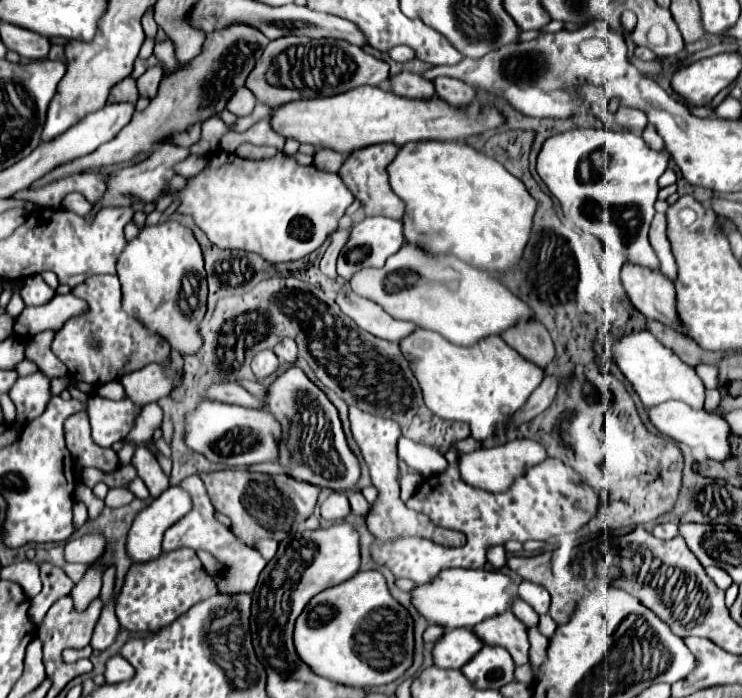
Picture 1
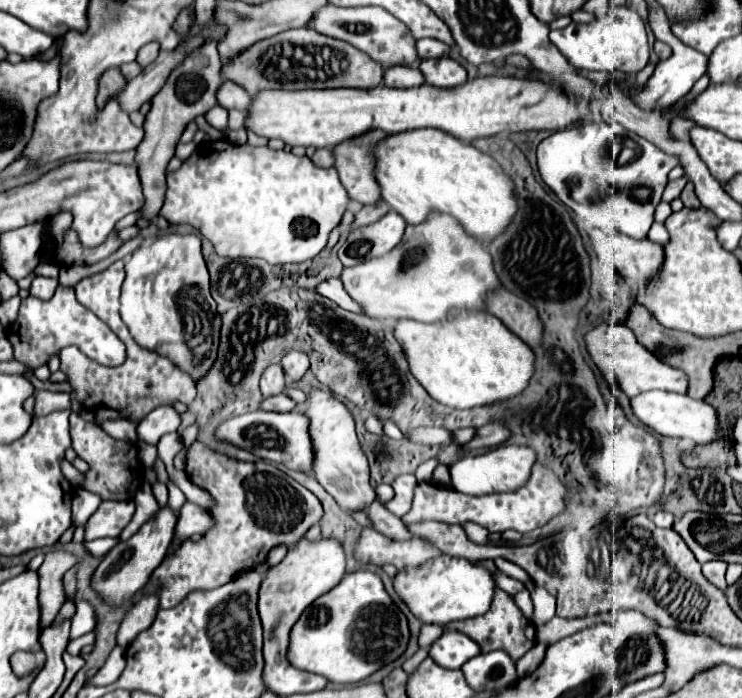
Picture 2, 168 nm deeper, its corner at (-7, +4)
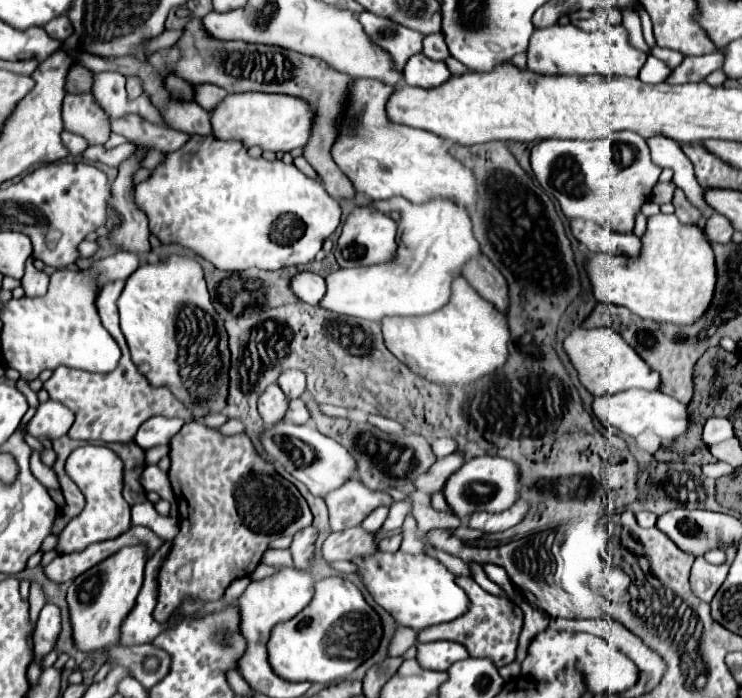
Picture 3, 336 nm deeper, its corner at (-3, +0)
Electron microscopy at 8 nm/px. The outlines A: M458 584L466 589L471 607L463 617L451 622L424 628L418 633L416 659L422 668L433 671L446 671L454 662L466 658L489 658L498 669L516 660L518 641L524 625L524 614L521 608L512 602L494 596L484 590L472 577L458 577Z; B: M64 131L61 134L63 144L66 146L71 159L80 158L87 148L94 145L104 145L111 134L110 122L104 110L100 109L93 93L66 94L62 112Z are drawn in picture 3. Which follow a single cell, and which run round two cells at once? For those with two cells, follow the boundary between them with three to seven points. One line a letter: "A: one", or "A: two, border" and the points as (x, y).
A: two, border (418, 643), (441, 639), (457, 641), (467, 650), (470, 656)
B: two, border (64, 130), (67, 129), (78, 133), (90, 144)

